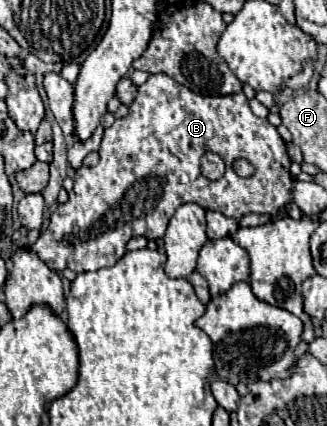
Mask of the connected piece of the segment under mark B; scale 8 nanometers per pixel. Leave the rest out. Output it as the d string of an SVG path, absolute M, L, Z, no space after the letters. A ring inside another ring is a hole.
M154 74L138 88L138 94L130 106L130 114L118 118L110 128L104 130L98 152L98 166L78 168L74 174L74 202L60 204L50 218L50 226L32 244L32 250L40 256L40 260L44 260L46 266L56 272L70 268L80 274L114 266L126 254L126 244L132 236L144 236L148 240L162 238L178 206L188 202L196 202L204 210L216 210L228 218L240 218L252 212L268 214L270 222L286 218L288 206L292 204L294 180L290 176L292 162L286 142L268 120L252 114L244 92L222 98L206 98L186 90L186 86L174 82L166 74ZM206 150L218 152L226 164L226 174L220 180L208 180L200 172L200 158ZM236 158L246 158L256 168L256 172L250 178L238 176L232 168Z

